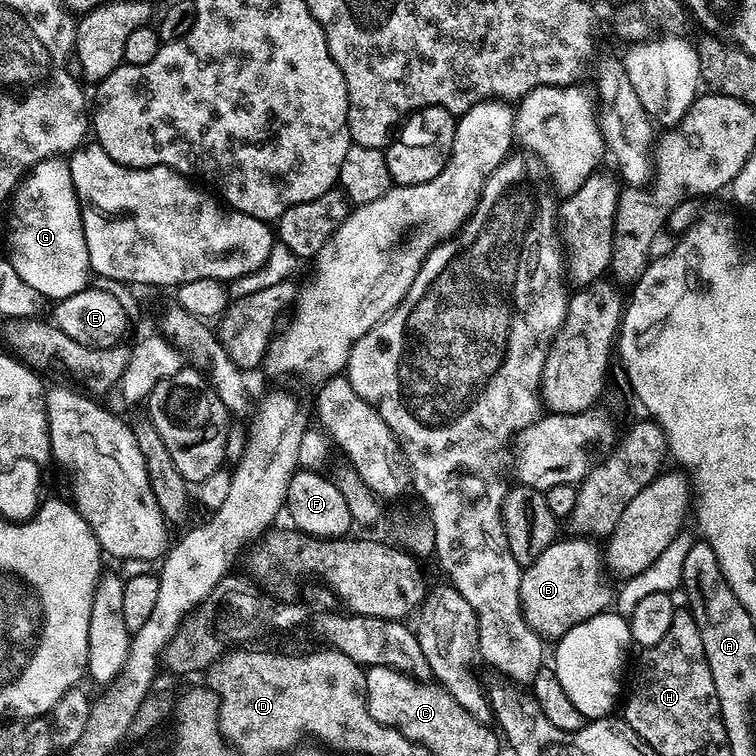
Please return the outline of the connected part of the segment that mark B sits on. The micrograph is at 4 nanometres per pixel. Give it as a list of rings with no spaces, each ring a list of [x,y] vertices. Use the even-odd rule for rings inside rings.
[[[572,534],[569,540],[557,538],[553,540],[533,564],[527,565],[520,574],[520,605],[524,611],[524,617],[529,626],[548,642],[555,642],[561,636],[567,634],[574,626],[594,618],[599,612],[609,611],[614,600],[614,588],[608,585],[604,577],[606,560],[602,555],[595,539],[585,538],[580,534]]]

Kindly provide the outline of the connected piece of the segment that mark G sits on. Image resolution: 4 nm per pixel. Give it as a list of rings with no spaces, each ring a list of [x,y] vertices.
[[[52,157],[33,167],[10,198],[8,250],[6,258],[18,276],[43,299],[65,299],[89,285],[89,250],[81,222],[73,179],[65,159]]]

